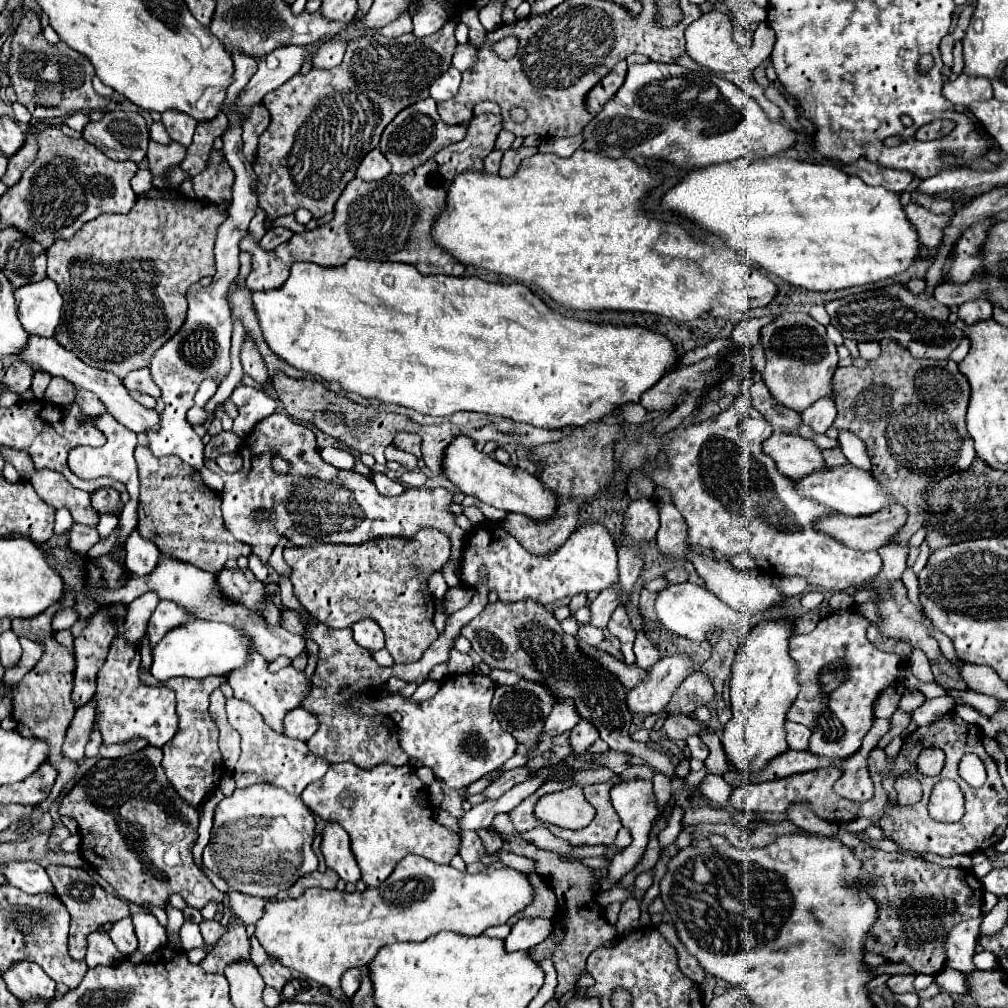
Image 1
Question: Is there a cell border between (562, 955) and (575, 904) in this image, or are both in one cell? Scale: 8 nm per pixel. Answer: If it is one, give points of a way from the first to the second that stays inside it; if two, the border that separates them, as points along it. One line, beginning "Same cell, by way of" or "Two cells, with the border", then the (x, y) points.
Same cell, by way of (571, 930)

